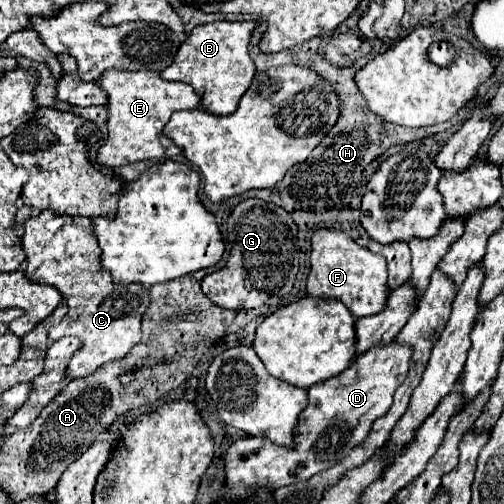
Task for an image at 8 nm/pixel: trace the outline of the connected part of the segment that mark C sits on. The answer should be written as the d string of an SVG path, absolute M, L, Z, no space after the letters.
M43 211L23 225L21 247L27 255L25 277L55 287L69 305L67 317L49 329L49 339L77 337L81 347L73 355L67 377L87 377L107 361L121 359L141 339L141 317L149 305L149 293L141 285L115 285L109 273L99 269L99 245L87 217L69 217Z

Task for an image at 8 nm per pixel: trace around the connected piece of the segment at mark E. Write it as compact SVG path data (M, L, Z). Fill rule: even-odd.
M105 71L97 81L107 93L107 141L97 151L97 163L119 167L143 159L173 159L181 151L163 137L163 125L175 111L197 109L199 95L187 83L163 81L157 71Z

